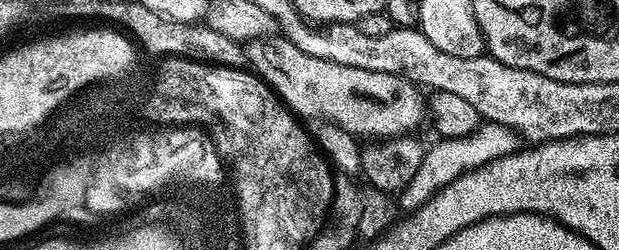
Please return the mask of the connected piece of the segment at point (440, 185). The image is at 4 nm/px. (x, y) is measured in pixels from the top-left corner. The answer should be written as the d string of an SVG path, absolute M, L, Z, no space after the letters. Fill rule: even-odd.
M488 121L482 122L481 126L476 127L469 135L454 139L438 138L436 142L434 147L430 146L426 150L415 177L411 177L411 181L407 181L407 185L399 193L402 212L408 213L421 207L436 191L443 189L451 181L455 181L455 177L459 177L471 169L479 169L499 157L507 157L511 153L521 150L523 146L521 135L512 127Z

